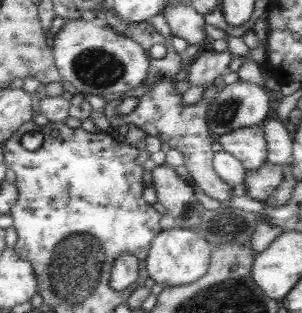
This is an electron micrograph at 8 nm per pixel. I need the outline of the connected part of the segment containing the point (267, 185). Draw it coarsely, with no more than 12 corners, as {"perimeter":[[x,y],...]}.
{"perimeter":[[282,165],[244,172],[246,195],[263,201],[282,179]]}

